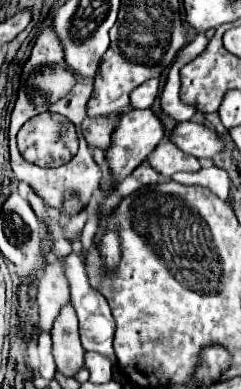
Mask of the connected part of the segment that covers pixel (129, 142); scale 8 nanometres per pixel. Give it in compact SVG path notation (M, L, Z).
M147 108L147 110L129 110L127 114L123 114L123 118L119 120L119 126L113 132L113 144L111 148L105 152L109 158L109 168L111 174L115 174L115 178L119 178L119 182L129 176L141 162L147 160L147 156L155 150L155 146L165 138L165 126L163 122L157 118L157 114Z

